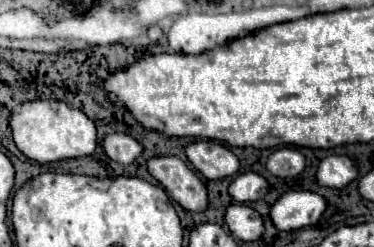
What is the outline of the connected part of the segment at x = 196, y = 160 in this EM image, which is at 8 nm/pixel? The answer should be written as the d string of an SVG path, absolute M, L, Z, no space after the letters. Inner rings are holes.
M196 140L196 142L188 144L186 158L208 180L232 176L240 168L236 154L228 146L214 142L214 140Z

